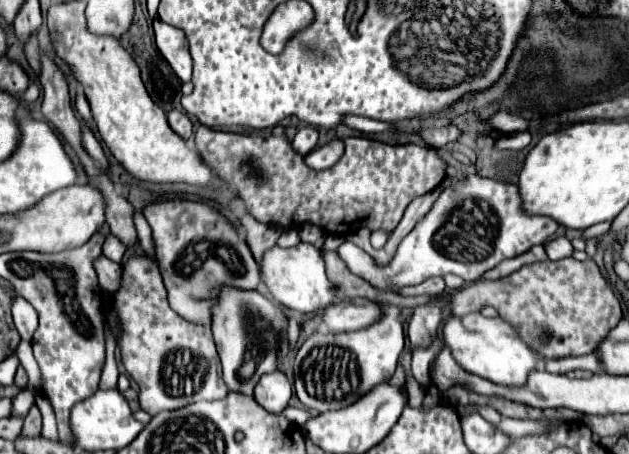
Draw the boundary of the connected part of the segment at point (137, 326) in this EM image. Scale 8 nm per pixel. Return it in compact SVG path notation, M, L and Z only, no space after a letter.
M131 256L127 262L123 262L121 286L111 296L111 308L117 314L119 330L121 330L117 340L121 350L121 362L127 374L139 386L139 404L145 412L155 416L163 410L177 410L197 400L219 400L229 394L229 388L221 378L221 362L215 350L211 328L189 322L171 310L167 302L167 290L163 286L163 278L159 274L157 260L153 256Z

